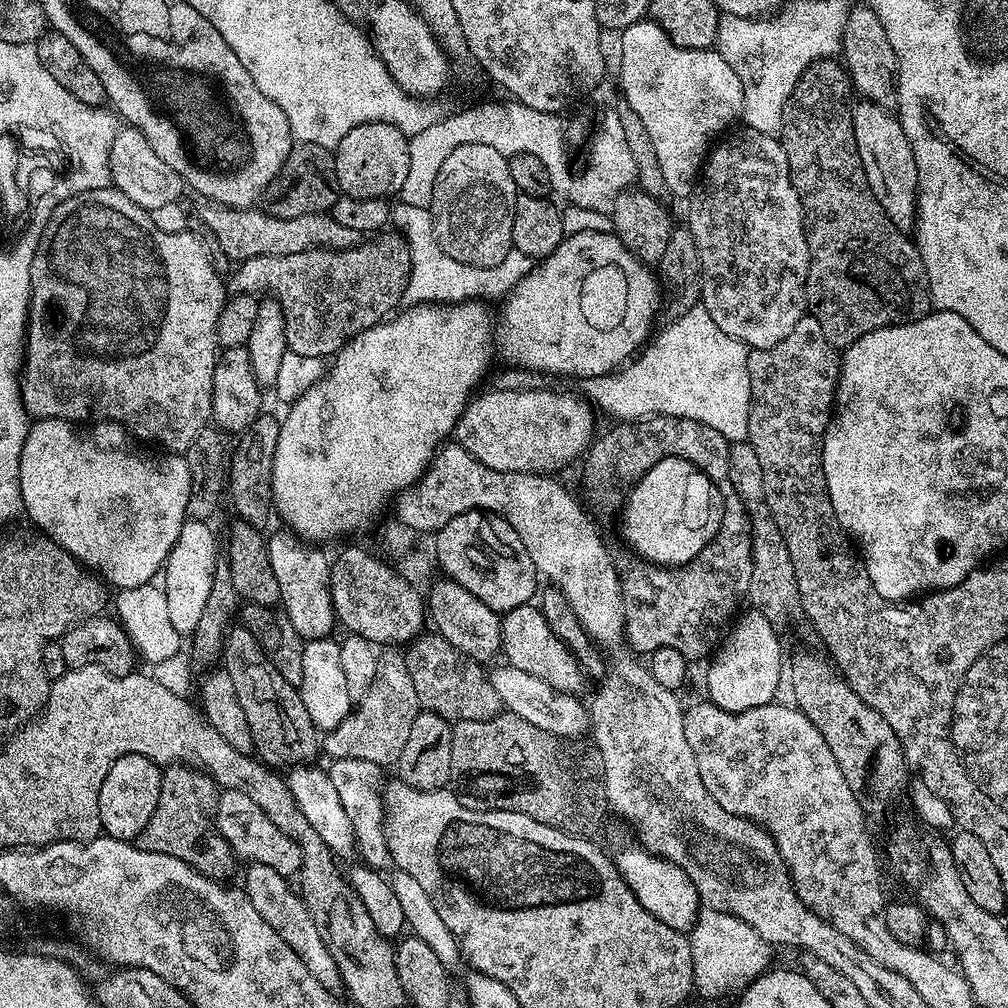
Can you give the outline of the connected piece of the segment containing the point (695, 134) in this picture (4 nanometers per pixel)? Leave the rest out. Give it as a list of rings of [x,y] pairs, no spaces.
[[[651,19],[639,20],[619,33],[620,40],[620,89],[630,102],[630,110],[638,113],[638,118],[654,142],[654,154],[658,154],[658,166],[662,168],[662,178],[668,187],[668,196],[691,197],[696,191],[698,177],[714,145],[733,127],[735,120],[741,119],[744,110],[744,91],[738,74],[730,70],[720,53],[703,48],[683,48],[673,42]]]

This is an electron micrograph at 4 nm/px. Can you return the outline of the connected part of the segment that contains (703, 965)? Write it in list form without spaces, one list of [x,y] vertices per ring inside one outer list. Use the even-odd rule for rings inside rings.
[[[701,907],[700,917],[690,929],[692,965],[694,966],[695,991],[708,1000],[724,996],[736,983],[747,986],[769,971],[773,945],[767,944],[753,928],[722,910]]]

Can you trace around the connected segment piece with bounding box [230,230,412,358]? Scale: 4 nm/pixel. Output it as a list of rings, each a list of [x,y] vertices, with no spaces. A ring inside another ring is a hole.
[[[385,230],[373,235],[371,240],[372,244],[361,242],[353,248],[311,248],[289,256],[250,258],[237,267],[240,269],[236,268],[231,273],[231,291],[236,294],[271,294],[279,299],[288,327],[289,352],[302,354],[306,358],[335,357],[355,336],[395,313],[396,303],[399,305],[404,298],[412,269],[408,241],[396,230]]]

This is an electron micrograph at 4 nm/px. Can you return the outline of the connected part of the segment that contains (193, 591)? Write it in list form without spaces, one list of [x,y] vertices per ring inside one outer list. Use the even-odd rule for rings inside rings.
[[[185,519],[178,539],[164,564],[167,573],[164,594],[169,617],[176,632],[182,636],[190,636],[197,628],[210,594],[211,583],[214,582],[214,570],[220,563],[216,538],[210,527],[212,526],[207,521]]]

